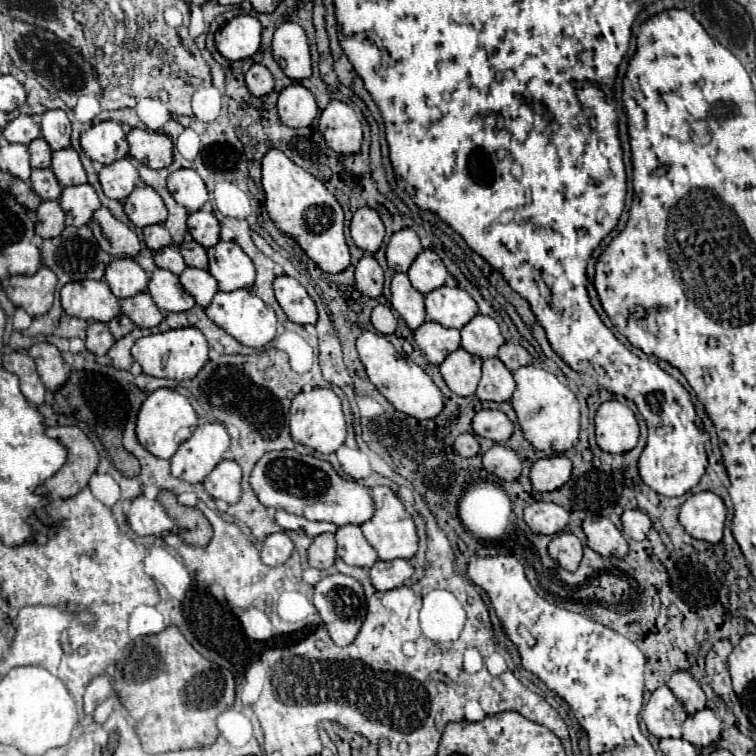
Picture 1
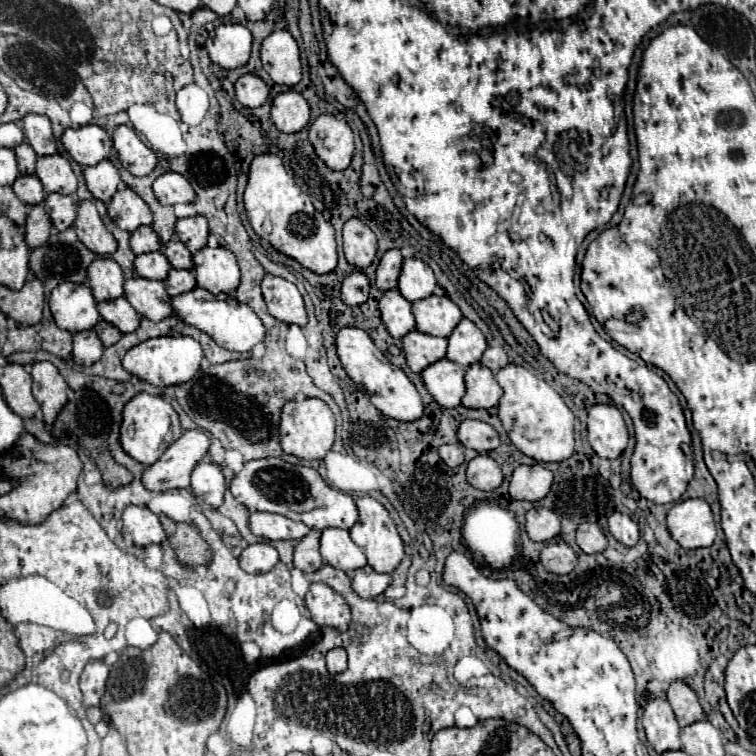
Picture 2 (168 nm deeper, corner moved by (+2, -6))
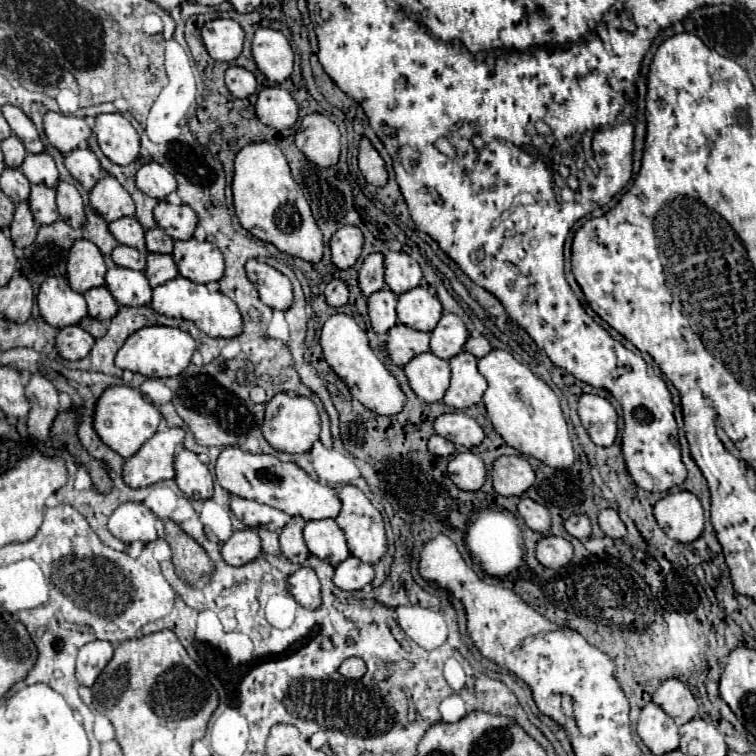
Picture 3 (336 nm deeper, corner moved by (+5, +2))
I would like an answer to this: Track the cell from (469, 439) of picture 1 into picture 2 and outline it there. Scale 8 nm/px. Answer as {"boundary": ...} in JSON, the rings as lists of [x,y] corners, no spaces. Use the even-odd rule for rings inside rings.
{"boundary":[[[444,444],[444,446],[440,446],[438,454],[448,466],[460,466],[464,462],[464,452],[458,444]]]}

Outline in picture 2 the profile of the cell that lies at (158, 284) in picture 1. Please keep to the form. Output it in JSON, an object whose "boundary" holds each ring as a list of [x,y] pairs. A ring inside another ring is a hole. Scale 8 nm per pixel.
{"boundary":[[[134,276],[126,280],[126,300],[132,304],[132,308],[142,314],[148,320],[164,320],[168,316],[174,316],[172,298],[166,292],[166,284],[162,280],[146,280],[140,276]]]}

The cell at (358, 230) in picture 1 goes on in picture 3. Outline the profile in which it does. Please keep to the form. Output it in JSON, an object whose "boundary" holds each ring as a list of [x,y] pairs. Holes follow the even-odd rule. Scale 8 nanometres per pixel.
{"boundary":[[[343,226],[339,228],[329,242],[331,248],[331,262],[337,270],[347,270],[351,268],[363,248],[363,234],[355,226]]]}

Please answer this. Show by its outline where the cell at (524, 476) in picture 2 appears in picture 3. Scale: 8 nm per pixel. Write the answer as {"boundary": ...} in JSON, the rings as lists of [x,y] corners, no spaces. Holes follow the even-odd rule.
{"boundary":[[[499,456],[493,462],[491,480],[497,494],[519,496],[535,482],[535,472],[523,456]]]}

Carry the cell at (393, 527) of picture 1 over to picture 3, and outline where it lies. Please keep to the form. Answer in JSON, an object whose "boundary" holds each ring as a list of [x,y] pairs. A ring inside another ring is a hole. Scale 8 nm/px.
{"boundary":[[[351,484],[339,486],[337,496],[341,500],[341,512],[335,518],[335,522],[345,534],[347,548],[349,548],[351,556],[355,556],[367,564],[375,564],[387,552],[387,538],[385,538],[383,518],[381,518],[379,510],[369,502],[369,498],[357,486],[351,486]]]}

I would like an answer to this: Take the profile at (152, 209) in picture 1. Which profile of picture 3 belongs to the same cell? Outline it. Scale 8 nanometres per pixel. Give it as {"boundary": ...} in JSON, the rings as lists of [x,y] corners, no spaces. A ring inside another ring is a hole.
{"boundary":[[[103,176],[95,184],[95,188],[89,192],[89,206],[93,206],[95,212],[107,222],[135,214],[131,196],[113,176]]]}

